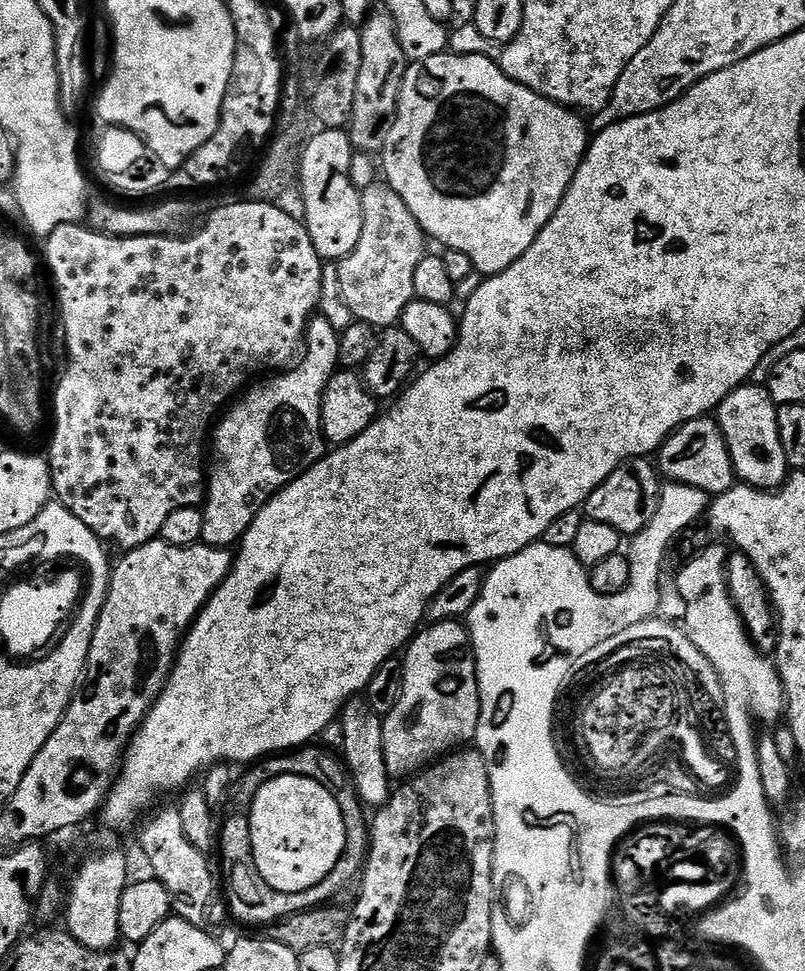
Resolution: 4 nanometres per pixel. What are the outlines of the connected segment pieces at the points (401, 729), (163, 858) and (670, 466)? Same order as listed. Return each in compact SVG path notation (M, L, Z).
M437 620L427 626L417 631L403 653L402 694L398 698L398 706L394 706L389 716L383 717L386 766L389 776L393 778L419 773L437 758L461 746L471 745L468 743L476 740L476 731L480 725L480 687L476 677L476 655L467 627L460 620Z
M175 807L164 808L157 816L148 820L148 825L140 832L140 848L152 867L151 875L166 886L172 899L172 911L191 924L203 925L208 916L208 907L212 904L212 891L217 891L218 880L212 877L209 857L194 848L186 838L182 828L182 818Z
M712 418L691 420L680 425L660 448L658 471L665 481L694 486L707 492L712 498L720 496L723 492L729 492L736 480L726 438L719 424Z

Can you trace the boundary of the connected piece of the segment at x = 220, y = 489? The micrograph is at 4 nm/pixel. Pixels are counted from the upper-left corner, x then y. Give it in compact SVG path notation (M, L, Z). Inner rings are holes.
M323 314L313 316L304 335L304 346L299 359L287 370L265 379L268 380L265 384L260 384L257 388L249 387L219 417L210 440L210 467L206 472L206 499L202 505L203 543L209 544L211 548L227 549L239 545L246 530L250 530L254 518L262 510L262 506L269 504L272 497L283 490L291 480L297 480L302 473L314 467L326 455L324 432L320 429L322 398L330 378L338 371L339 345L338 328L335 328Z

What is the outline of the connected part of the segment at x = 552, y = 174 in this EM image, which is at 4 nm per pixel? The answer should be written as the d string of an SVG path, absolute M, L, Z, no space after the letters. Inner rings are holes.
M445 50L434 57L409 63L402 82L396 121L382 149L382 176L399 194L402 202L410 206L410 214L418 218L424 233L431 239L433 236L438 243L444 244L445 249L453 248L466 254L470 258L473 269L487 278L506 270L515 260L522 258L526 250L530 250L540 231L548 225L550 218L558 210L578 166L588 153L589 143L590 128L579 111L556 104L550 98L514 82L501 70L495 59L486 56L457 56Z

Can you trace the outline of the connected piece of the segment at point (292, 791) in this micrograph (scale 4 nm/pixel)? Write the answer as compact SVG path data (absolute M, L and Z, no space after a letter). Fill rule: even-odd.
M279 776L254 798L247 813L258 874L279 892L298 892L318 885L334 870L346 846L342 810L330 790L311 776Z

